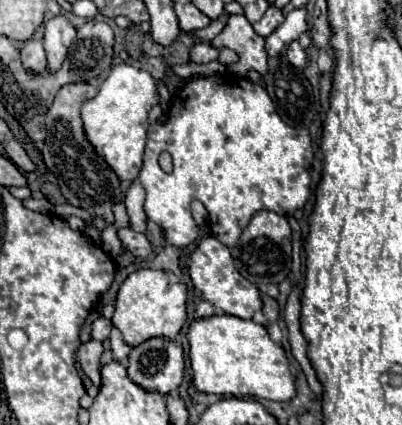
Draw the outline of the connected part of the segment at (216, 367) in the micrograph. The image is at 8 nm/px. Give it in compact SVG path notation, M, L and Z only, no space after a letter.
M210 316L210 318L192 320L186 332L186 338L190 342L192 382L198 392L234 396L234 398L266 398L266 400L276 400L276 402L286 402L296 394L294 376L290 372L286 354L278 344L270 340L264 326L252 320L236 318L236 316Z

